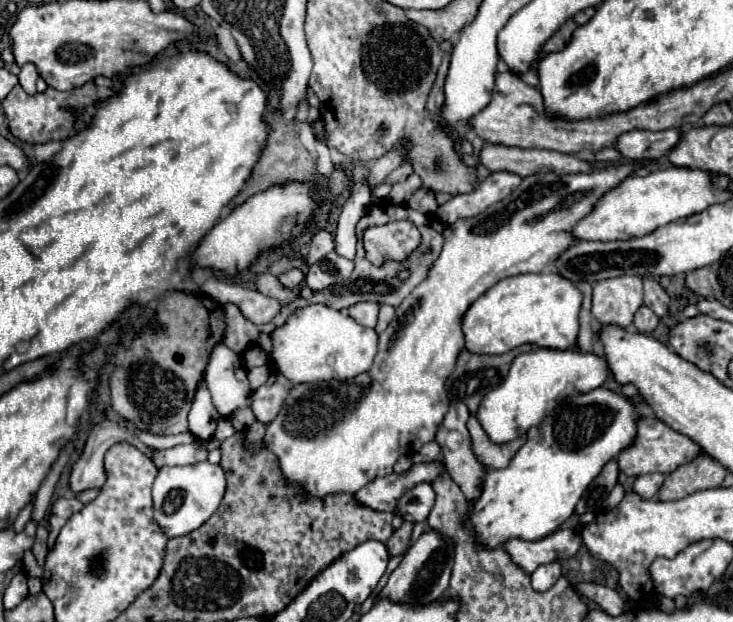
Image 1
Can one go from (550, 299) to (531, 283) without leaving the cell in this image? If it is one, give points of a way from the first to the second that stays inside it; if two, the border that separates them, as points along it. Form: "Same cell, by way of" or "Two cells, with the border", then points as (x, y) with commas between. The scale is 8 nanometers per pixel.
Same cell, by way of (539, 293)

